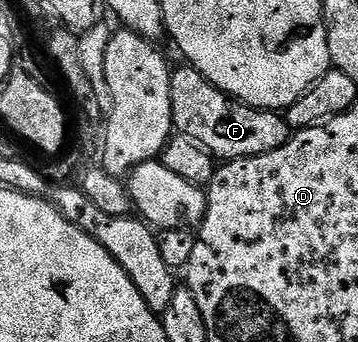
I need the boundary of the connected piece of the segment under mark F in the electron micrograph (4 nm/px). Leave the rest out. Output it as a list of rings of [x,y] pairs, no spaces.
[[[184,64],[181,65],[181,70],[178,68],[172,70],[172,79],[170,80],[170,100],[172,101],[172,125],[177,131],[186,136],[194,136],[194,140],[198,140],[198,144],[202,144],[211,152],[217,159],[231,160],[233,158],[249,158],[250,156],[262,156],[266,152],[274,152],[274,148],[282,148],[282,144],[286,144],[290,137],[290,127],[288,119],[283,113],[274,110],[256,110],[253,106],[248,106],[244,102],[237,102],[235,98],[229,98],[228,95],[223,94],[217,86],[207,82],[202,75],[200,75],[194,67]]]

